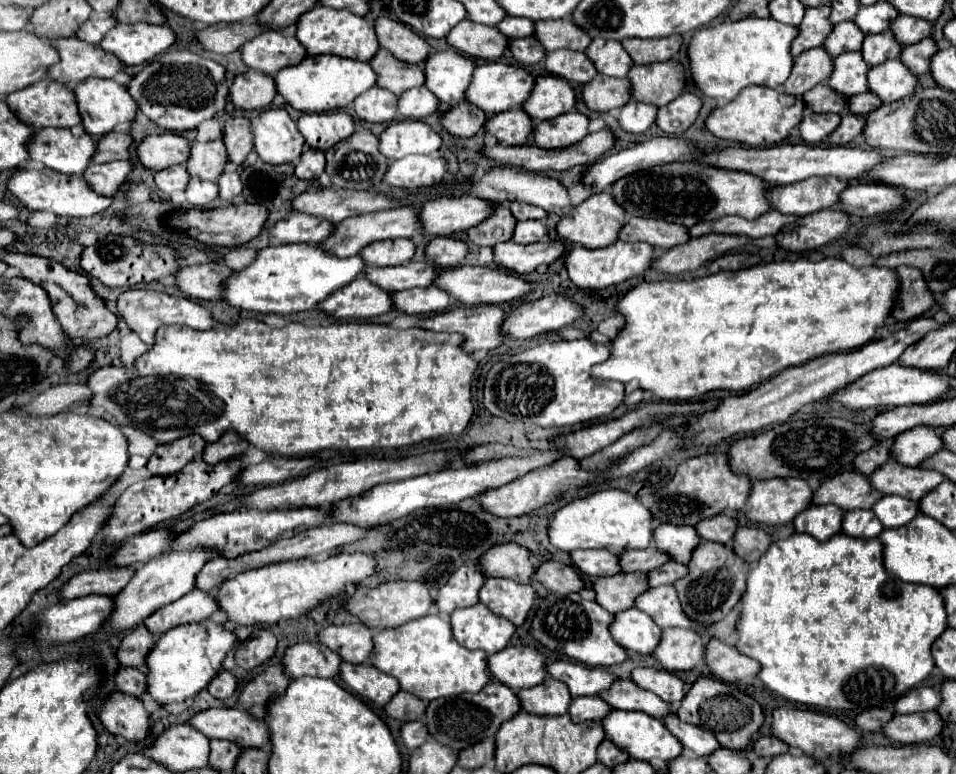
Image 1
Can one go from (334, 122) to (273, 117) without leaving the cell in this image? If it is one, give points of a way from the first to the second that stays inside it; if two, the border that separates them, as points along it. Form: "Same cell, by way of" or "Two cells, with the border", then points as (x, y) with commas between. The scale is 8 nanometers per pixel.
Two cells, with the border (297, 122), (298, 130), (300, 131), (300, 134), (302, 134), (303, 139), (305, 140), (305, 146)

